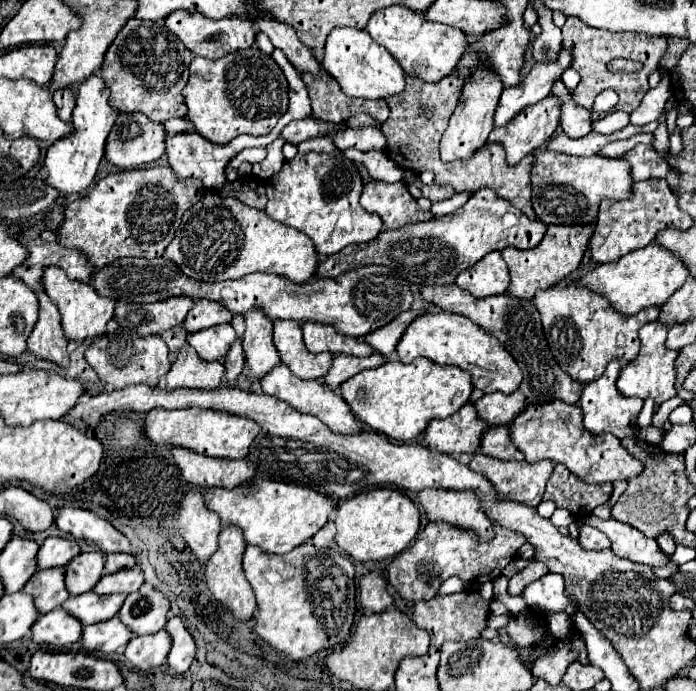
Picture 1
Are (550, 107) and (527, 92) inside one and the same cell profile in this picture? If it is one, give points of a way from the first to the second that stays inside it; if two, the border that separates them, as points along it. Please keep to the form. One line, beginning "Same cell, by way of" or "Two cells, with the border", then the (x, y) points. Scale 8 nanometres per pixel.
Two cells, with the border (494, 127), (507, 126), (512, 119), (516, 119), (520, 115), (520, 111), (531, 104), (538, 104), (552, 93)

